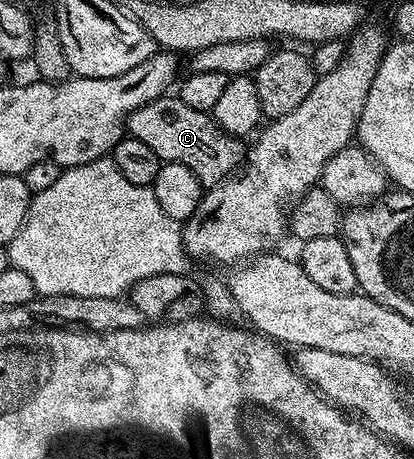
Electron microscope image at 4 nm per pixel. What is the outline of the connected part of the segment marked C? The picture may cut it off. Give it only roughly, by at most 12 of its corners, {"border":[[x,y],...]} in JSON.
{"border":[[177,94],[129,116],[127,132],[203,186],[247,155],[238,137]]}

